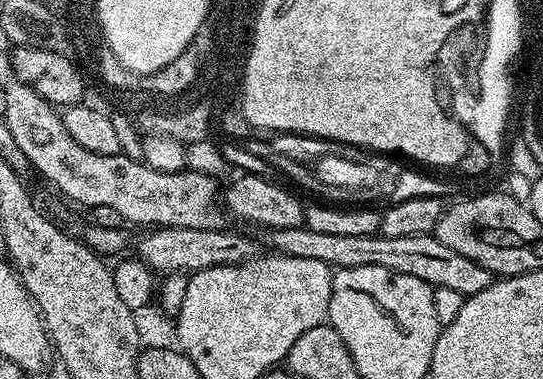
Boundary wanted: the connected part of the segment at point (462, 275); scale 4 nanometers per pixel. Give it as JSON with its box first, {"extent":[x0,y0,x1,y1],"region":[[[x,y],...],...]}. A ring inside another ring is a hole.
{"extent":[269,226,494,296],"region":[[[305,226],[288,230],[269,229],[270,244],[275,253],[296,258],[313,258],[315,262],[324,262],[334,270],[349,270],[356,266],[384,266],[396,274],[412,274],[414,280],[431,289],[445,286],[456,290],[461,296],[480,294],[488,285],[494,283],[494,273],[484,270],[480,262],[456,254],[449,246],[444,246],[432,234],[413,236],[412,238],[388,238],[381,234],[320,234]]]}

